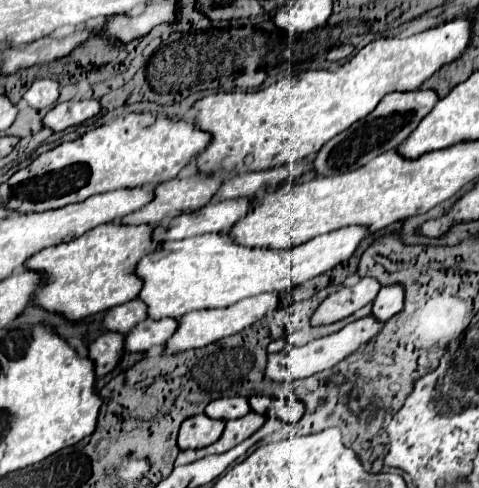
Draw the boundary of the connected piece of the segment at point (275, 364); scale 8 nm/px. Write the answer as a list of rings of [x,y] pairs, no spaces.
[[[366,316],[362,320],[356,320],[352,324],[348,324],[346,328],[342,328],[340,332],[336,334],[330,334],[326,338],[318,338],[310,344],[304,344],[300,348],[282,348],[280,352],[276,354],[268,354],[268,362],[262,370],[264,378],[272,380],[272,382],[294,382],[294,380],[302,380],[302,378],[308,378],[316,372],[322,372],[322,370],[328,370],[332,368],[334,364],[338,364],[340,360],[344,360],[348,354],[352,354],[354,350],[358,350],[362,344],[366,344],[368,340],[372,340],[380,330],[382,330],[382,322],[376,324],[374,318]]]

